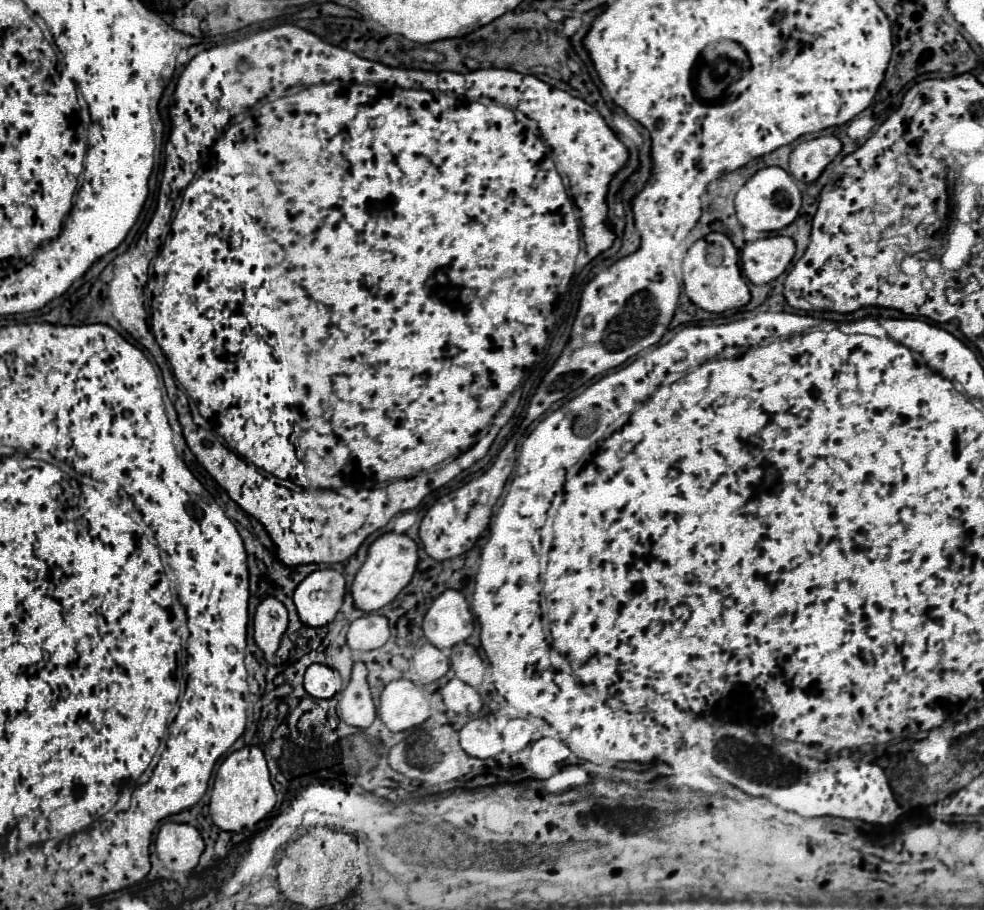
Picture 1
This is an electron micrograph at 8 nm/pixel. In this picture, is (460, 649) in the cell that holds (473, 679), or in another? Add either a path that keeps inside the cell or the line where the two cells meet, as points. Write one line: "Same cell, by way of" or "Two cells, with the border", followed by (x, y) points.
Same cell, by way of (475, 676)

